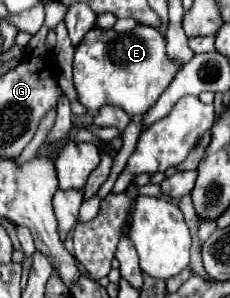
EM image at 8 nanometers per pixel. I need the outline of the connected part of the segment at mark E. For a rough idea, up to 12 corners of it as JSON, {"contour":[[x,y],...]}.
{"contour":[[149,25],[91,29],[73,83],[91,113],[145,113],[177,65]]}

